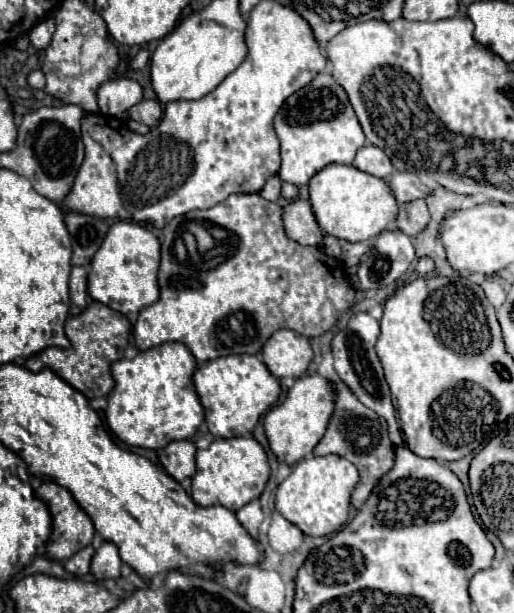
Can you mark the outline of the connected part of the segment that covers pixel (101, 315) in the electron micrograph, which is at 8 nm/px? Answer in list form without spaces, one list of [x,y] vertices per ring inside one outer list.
[[[90,301],[90,305],[76,317],[70,317],[66,321],[66,337],[70,339],[70,349],[62,347],[46,347],[44,351],[32,355],[26,359],[24,367],[30,371],[40,369],[52,369],[58,377],[62,377],[66,383],[70,383],[76,391],[80,391],[84,397],[106,397],[110,389],[114,387],[110,365],[124,357],[124,349],[128,345],[130,337],[130,323],[122,313],[112,311],[108,305]]]

